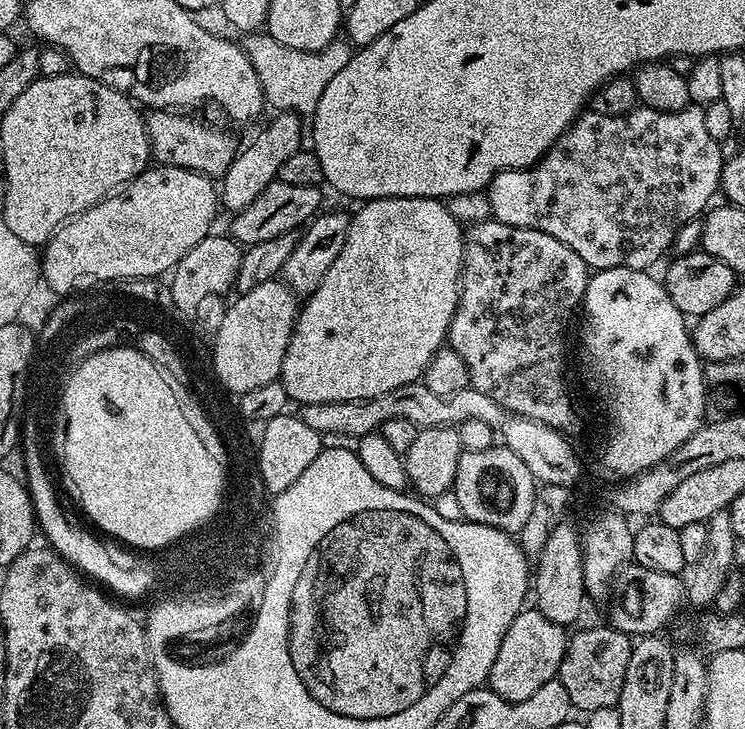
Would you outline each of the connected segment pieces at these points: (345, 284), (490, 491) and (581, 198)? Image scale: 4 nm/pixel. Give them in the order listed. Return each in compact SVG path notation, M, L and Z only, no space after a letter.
M391 196L381 200L370 200L359 205L360 208L348 221L346 246L342 254L334 258L334 266L326 270L326 278L303 301L292 329L292 337L282 362L280 383L288 392L289 401L303 406L314 402L346 402L347 400L372 400L378 394L386 394L398 386L417 383L423 377L426 366L434 354L445 347L448 339L448 327L460 304L460 272L464 269L464 234L465 229L459 220L452 216L443 199L431 196Z
M493 446L486 450L464 451L461 454L454 485L454 497L456 496L457 506L464 511L461 512L463 519L474 524L485 524L509 534L516 534L526 526L526 518L530 518L534 506L538 503L536 488L538 489L538 481L530 474L526 462L522 462L522 458L514 454L514 450Z
M637 106L632 111L625 112L622 116L610 116L603 110L588 111L581 111L569 128L556 139L552 149L531 168L505 168L504 171L499 172L492 179L491 184L486 189L489 204L492 207L491 215L498 222L506 222L510 226L542 230L542 234L550 234L550 238L558 238L558 242L570 246L570 250L574 250L574 254L578 254L578 258L582 258L582 262L586 262L589 269L651 269L653 267L651 264L667 248L671 249L673 247L676 233L680 231L682 225L693 223L713 203L712 195L715 192L717 195L720 188L720 171L724 168L725 153L720 153L721 145L714 138L710 138L710 133L706 130L704 109L700 106L689 106L677 112L659 112L653 108Z

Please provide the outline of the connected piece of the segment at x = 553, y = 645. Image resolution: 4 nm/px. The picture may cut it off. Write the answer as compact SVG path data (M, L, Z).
M534 606L521 608L514 622L510 622L510 630L506 630L502 646L498 646L498 658L494 658L494 666L490 666L487 687L509 704L526 702L526 698L541 686L546 686L546 682L557 679L569 639L565 625L550 622L550 618Z

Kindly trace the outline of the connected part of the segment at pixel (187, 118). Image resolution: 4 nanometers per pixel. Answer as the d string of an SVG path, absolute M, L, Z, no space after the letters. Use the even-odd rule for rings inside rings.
M152 110L147 113L146 123L152 155L160 164L220 178L227 172L238 151L235 138L226 129L219 128L216 124L207 124L206 121L199 120L196 114L185 114L180 110Z

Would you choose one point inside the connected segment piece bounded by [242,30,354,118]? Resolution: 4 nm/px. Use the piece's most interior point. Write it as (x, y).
(294, 81)

